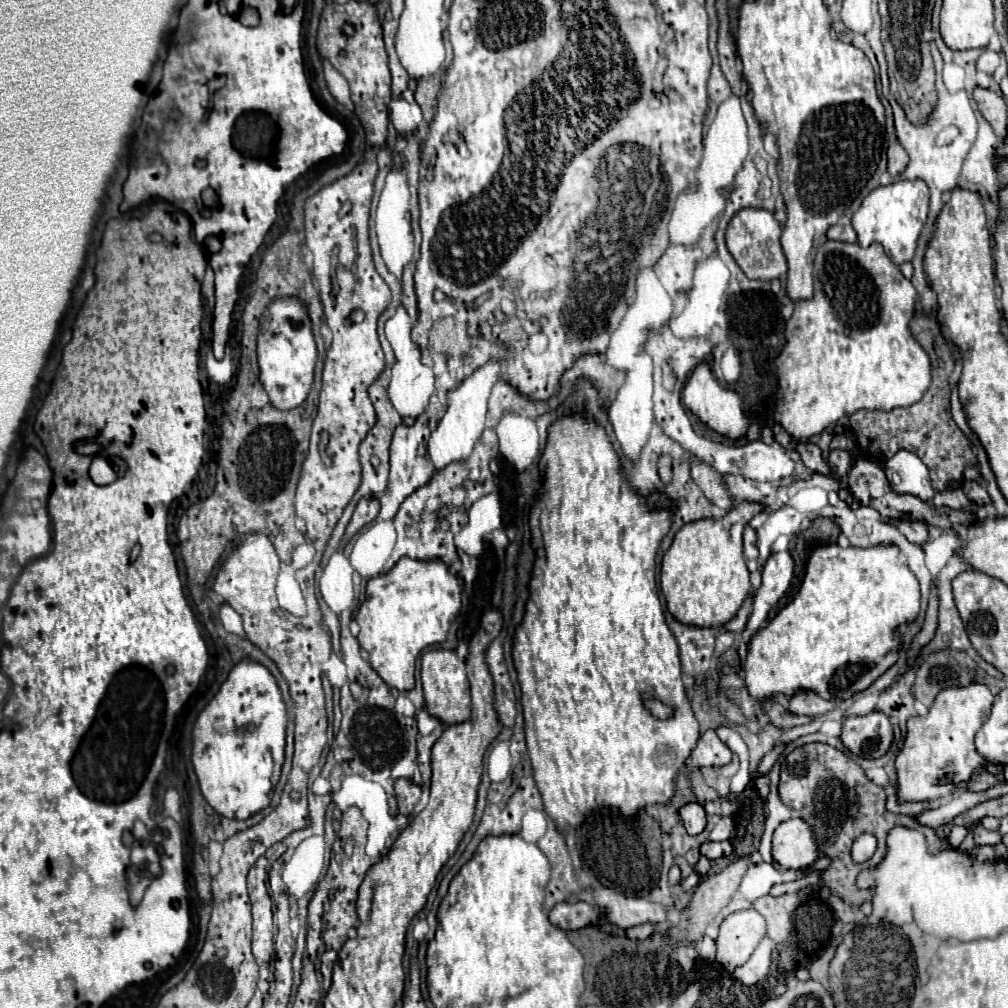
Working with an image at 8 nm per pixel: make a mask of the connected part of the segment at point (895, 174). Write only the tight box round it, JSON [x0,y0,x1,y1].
[887,144,909,178]

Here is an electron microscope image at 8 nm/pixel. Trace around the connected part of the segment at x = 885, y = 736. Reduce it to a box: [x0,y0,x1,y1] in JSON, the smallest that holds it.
[841,710,893,758]

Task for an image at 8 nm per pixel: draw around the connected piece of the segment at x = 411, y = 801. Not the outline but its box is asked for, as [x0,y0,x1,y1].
[395,778,421,816]

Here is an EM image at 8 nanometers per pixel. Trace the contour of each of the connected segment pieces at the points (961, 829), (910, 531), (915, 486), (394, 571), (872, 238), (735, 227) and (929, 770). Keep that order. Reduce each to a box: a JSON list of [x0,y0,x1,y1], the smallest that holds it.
[[949,826,969,848],[895,520,927,544],[885,450,935,502],[355,556,463,692],[853,180,929,266],[727,208,787,280],[895,682,991,802]]

